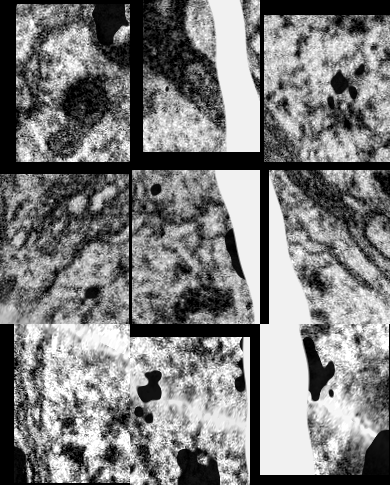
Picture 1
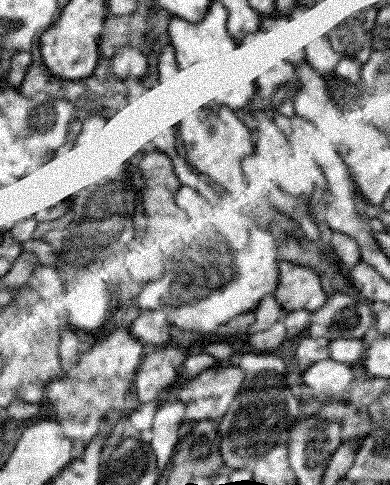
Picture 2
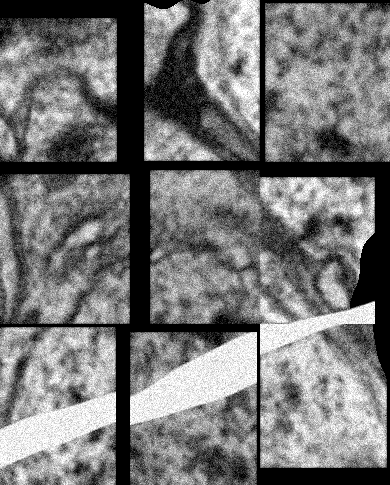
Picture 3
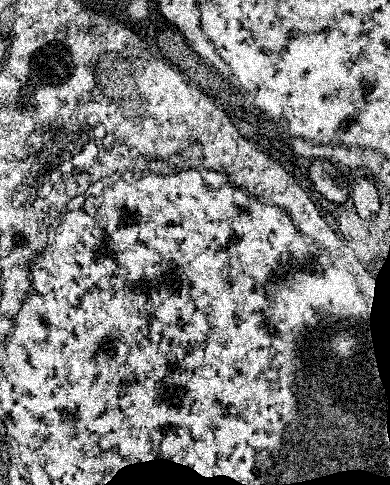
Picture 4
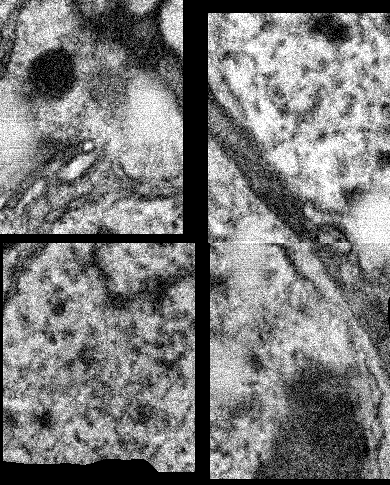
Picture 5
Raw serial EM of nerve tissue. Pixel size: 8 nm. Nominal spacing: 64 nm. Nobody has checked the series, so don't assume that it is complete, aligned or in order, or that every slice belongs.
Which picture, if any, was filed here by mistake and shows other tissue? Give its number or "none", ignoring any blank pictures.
2

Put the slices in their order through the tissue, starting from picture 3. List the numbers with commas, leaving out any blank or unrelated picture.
3, 1, 5, 4

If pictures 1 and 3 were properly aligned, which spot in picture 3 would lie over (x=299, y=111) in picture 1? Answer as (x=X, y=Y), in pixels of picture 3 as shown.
(x=280, y=134)

